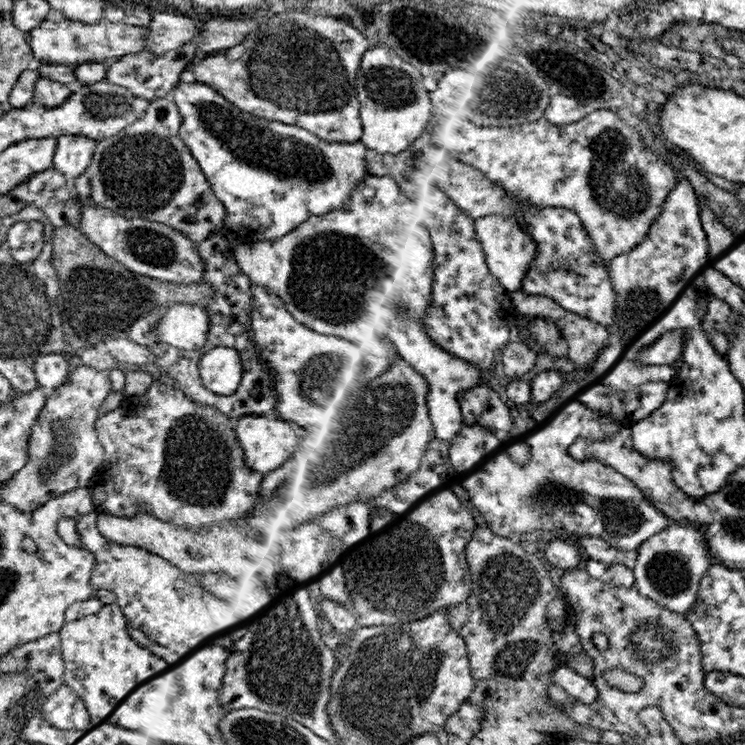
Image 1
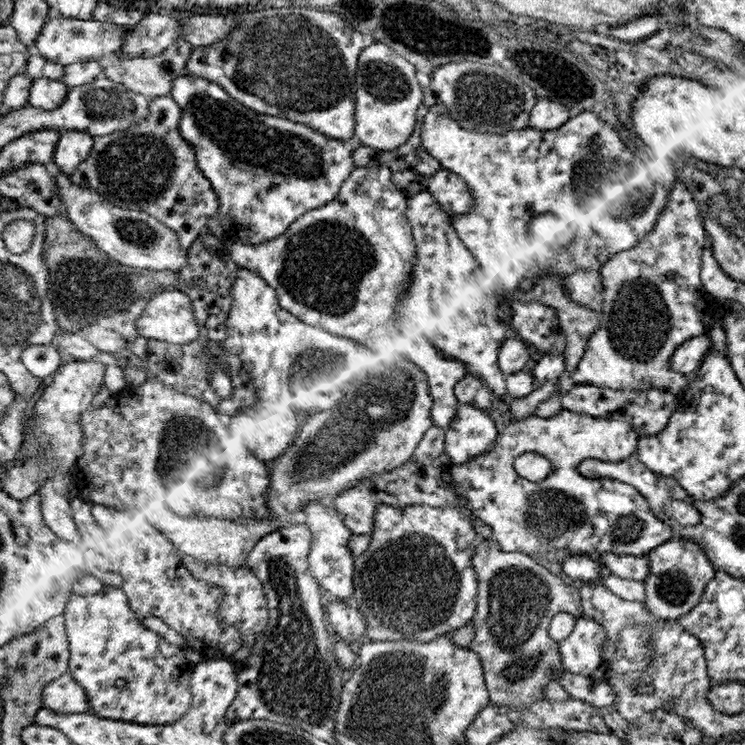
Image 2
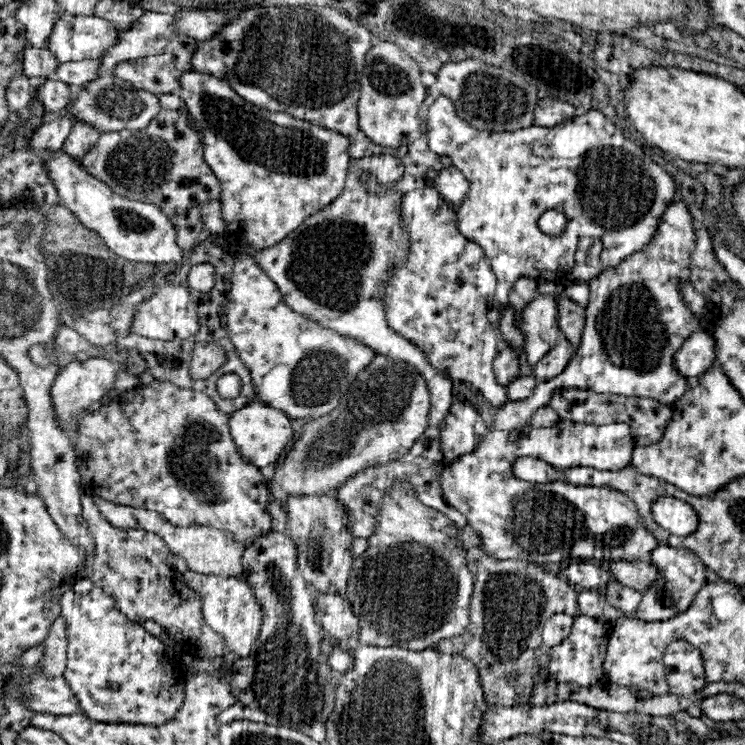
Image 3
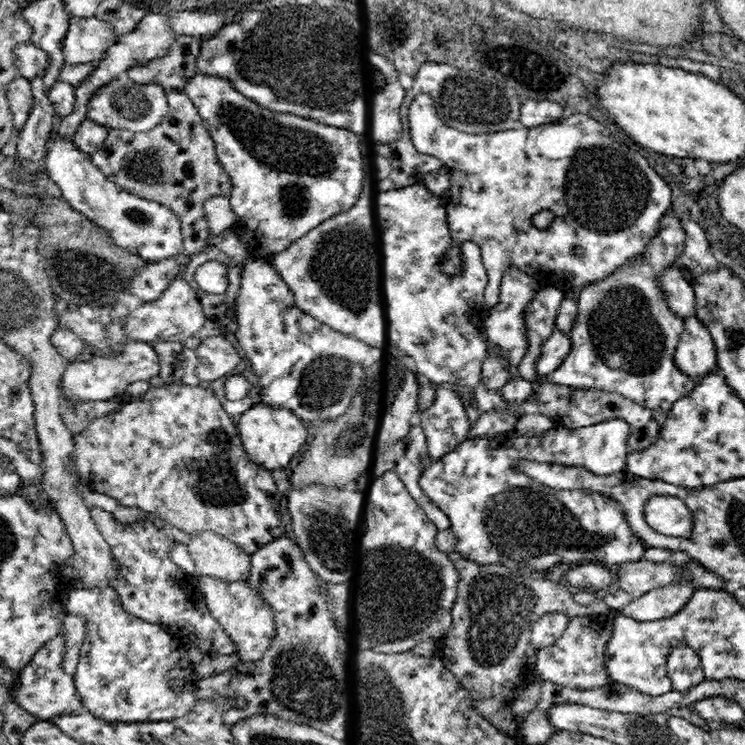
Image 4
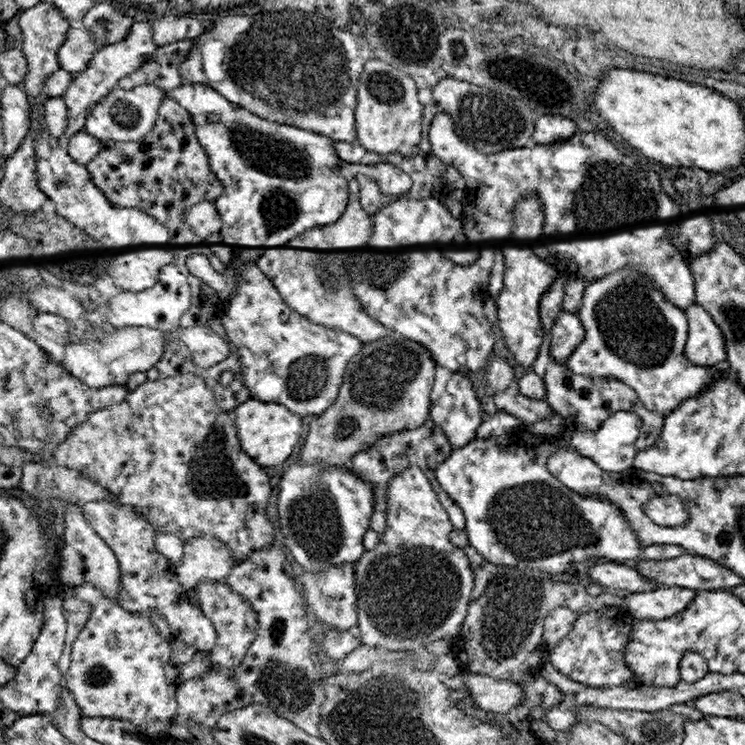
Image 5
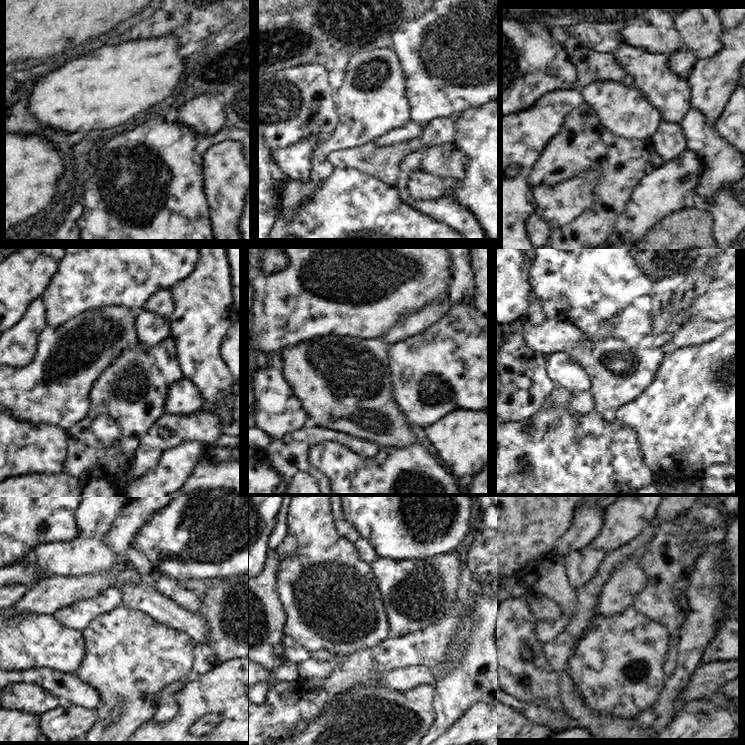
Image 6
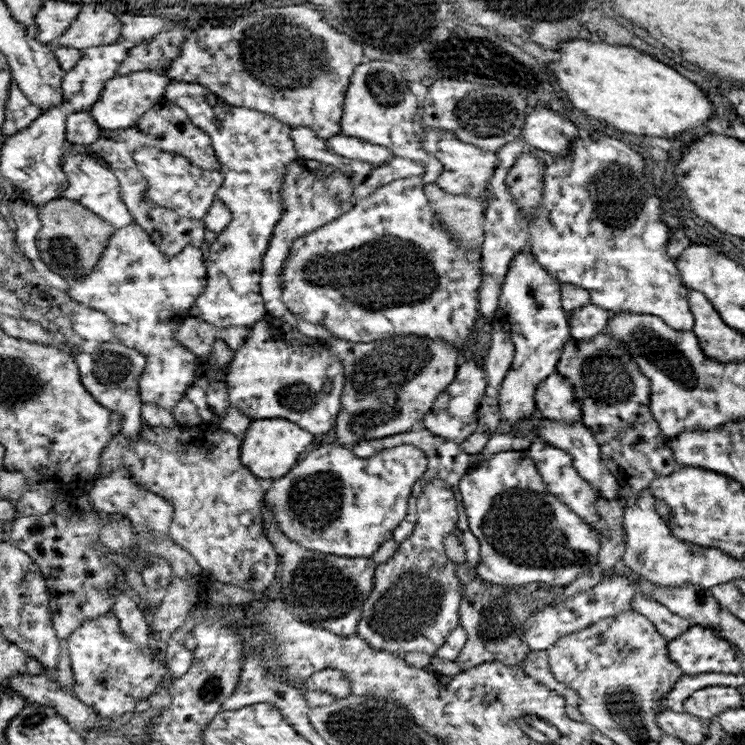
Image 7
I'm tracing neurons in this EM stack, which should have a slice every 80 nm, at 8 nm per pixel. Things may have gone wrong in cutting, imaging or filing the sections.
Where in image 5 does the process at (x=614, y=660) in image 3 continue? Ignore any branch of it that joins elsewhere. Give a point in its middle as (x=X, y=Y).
(x=735, y=639)

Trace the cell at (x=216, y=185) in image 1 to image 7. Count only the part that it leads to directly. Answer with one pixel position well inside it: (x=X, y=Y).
(x=252, y=149)

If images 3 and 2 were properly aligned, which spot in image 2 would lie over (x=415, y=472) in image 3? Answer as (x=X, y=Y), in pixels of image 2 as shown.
(x=421, y=468)

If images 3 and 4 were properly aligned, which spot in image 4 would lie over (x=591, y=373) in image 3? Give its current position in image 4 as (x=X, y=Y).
(x=584, y=373)

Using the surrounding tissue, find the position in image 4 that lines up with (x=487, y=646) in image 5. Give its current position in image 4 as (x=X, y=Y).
(x=471, y=651)

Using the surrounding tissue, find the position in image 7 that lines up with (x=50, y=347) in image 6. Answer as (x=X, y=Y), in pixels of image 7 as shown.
(x=684, y=347)

